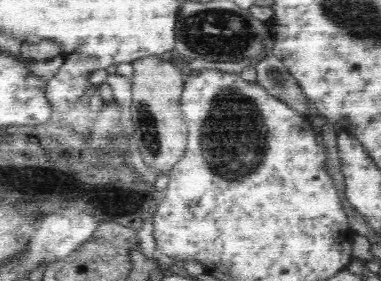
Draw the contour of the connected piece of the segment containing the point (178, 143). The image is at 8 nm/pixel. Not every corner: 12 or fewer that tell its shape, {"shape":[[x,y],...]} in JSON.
{"shape":[[160,55],[134,60],[134,142],[170,175],[186,150],[182,72]]}

